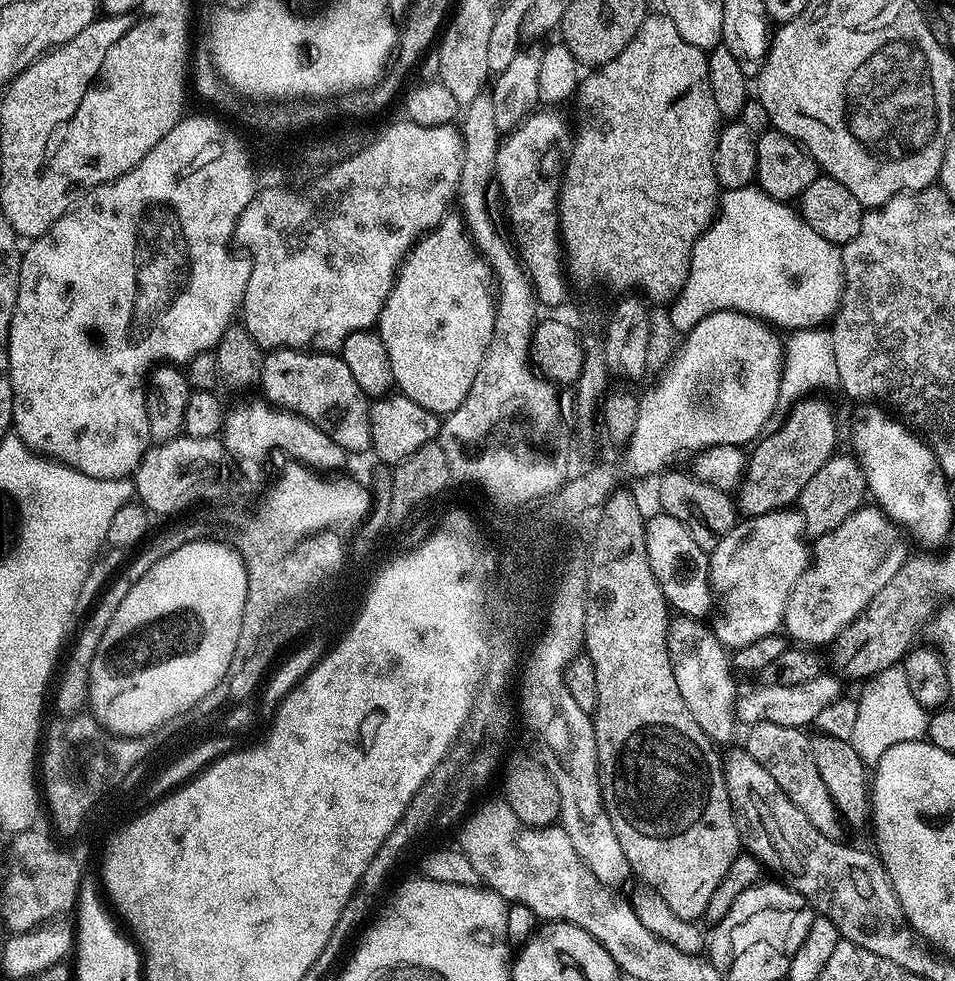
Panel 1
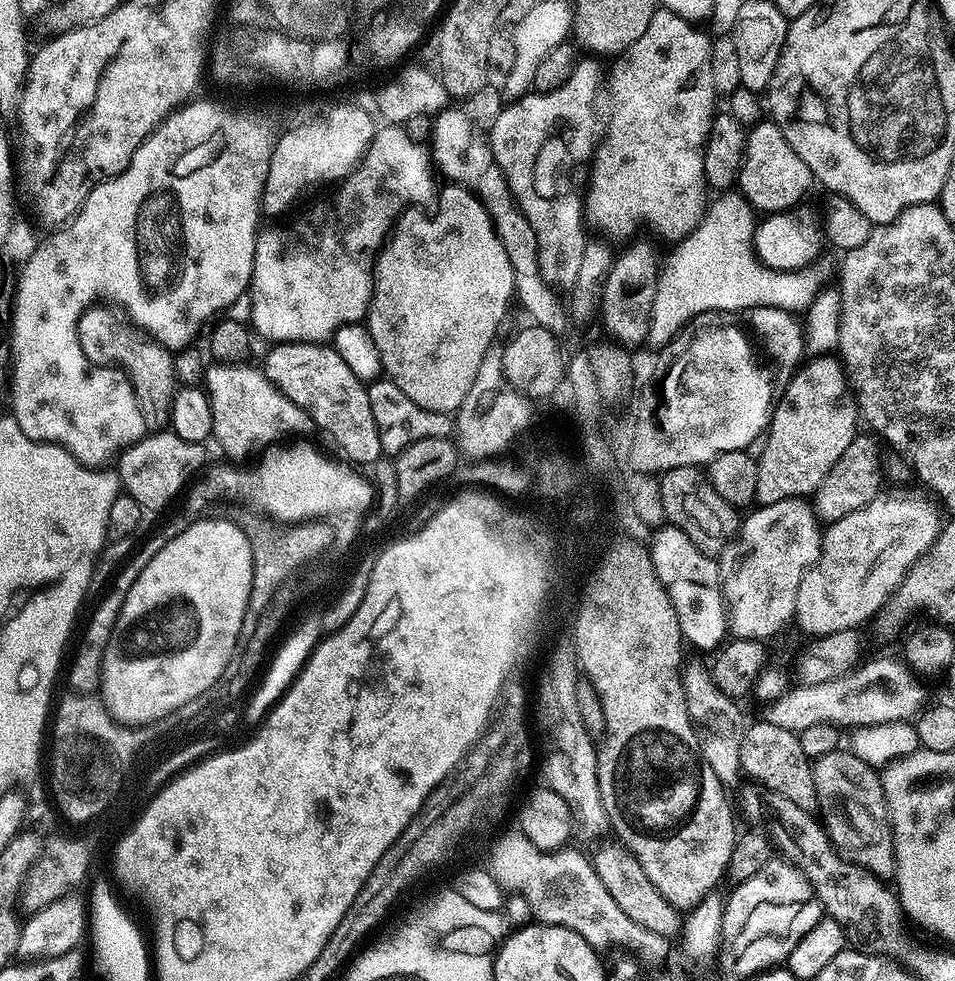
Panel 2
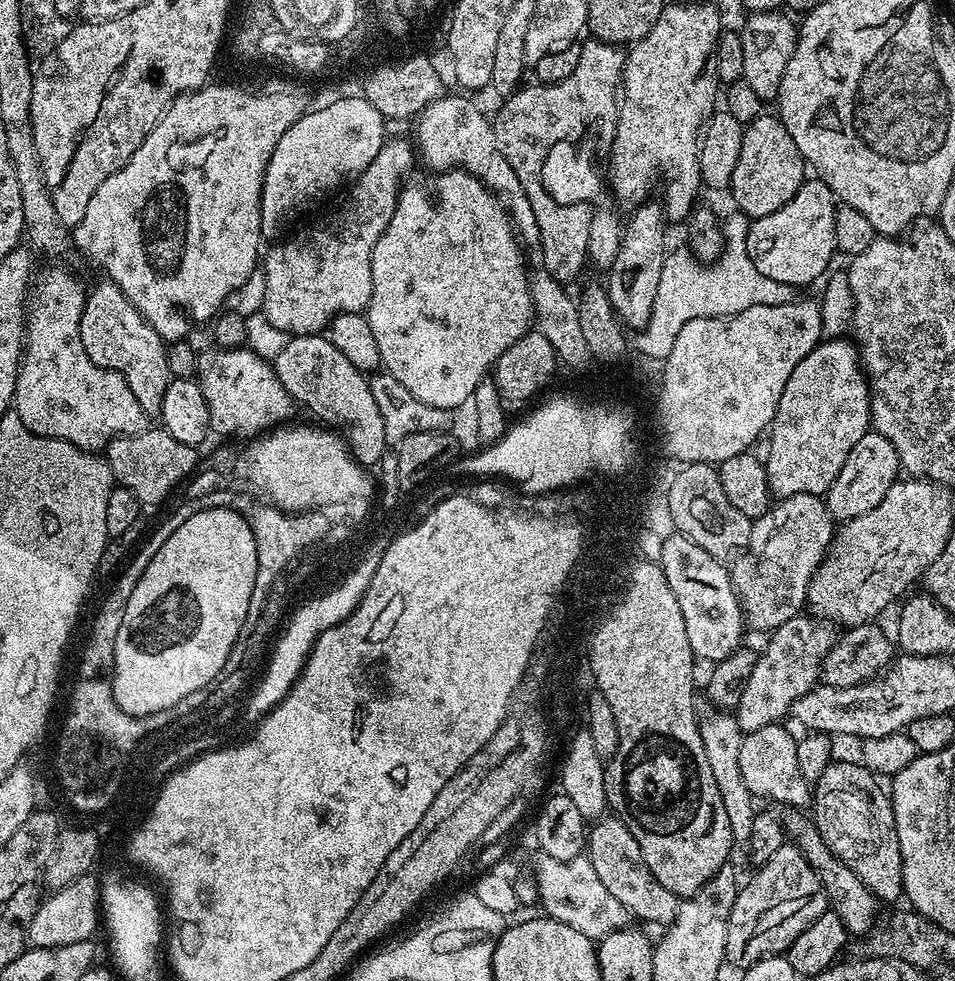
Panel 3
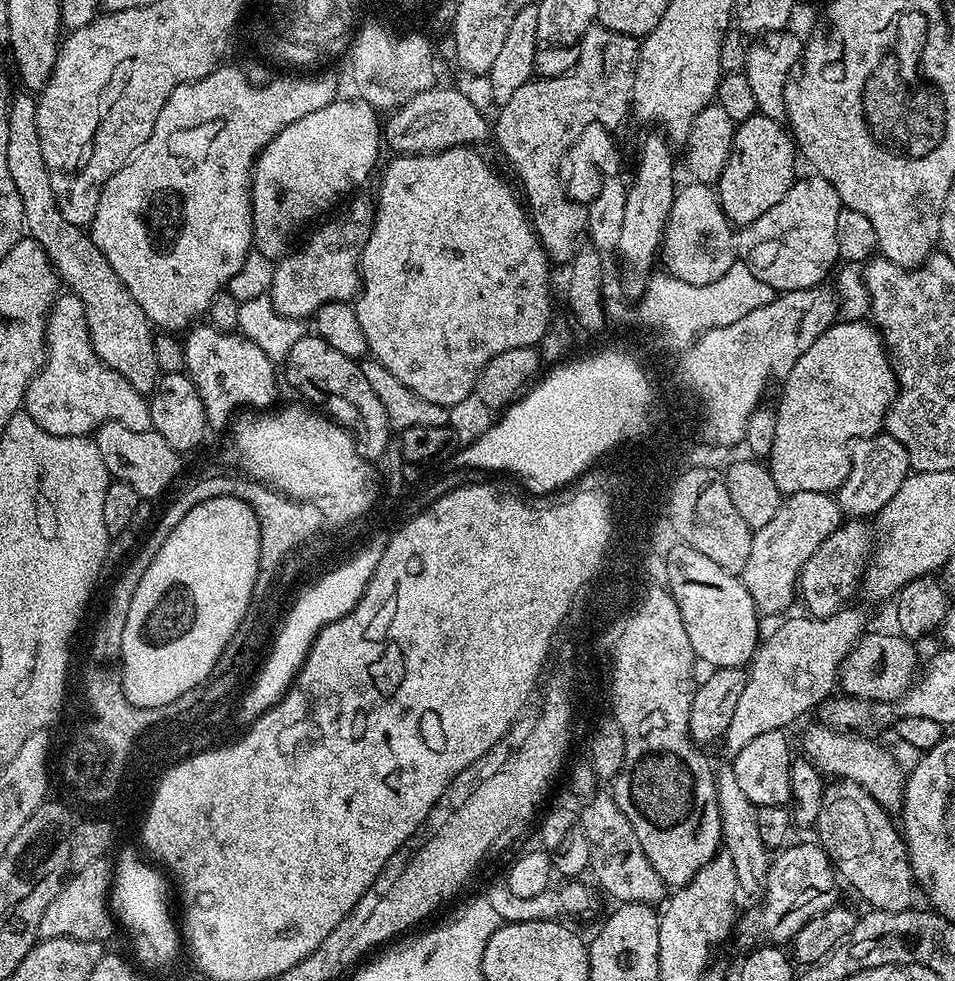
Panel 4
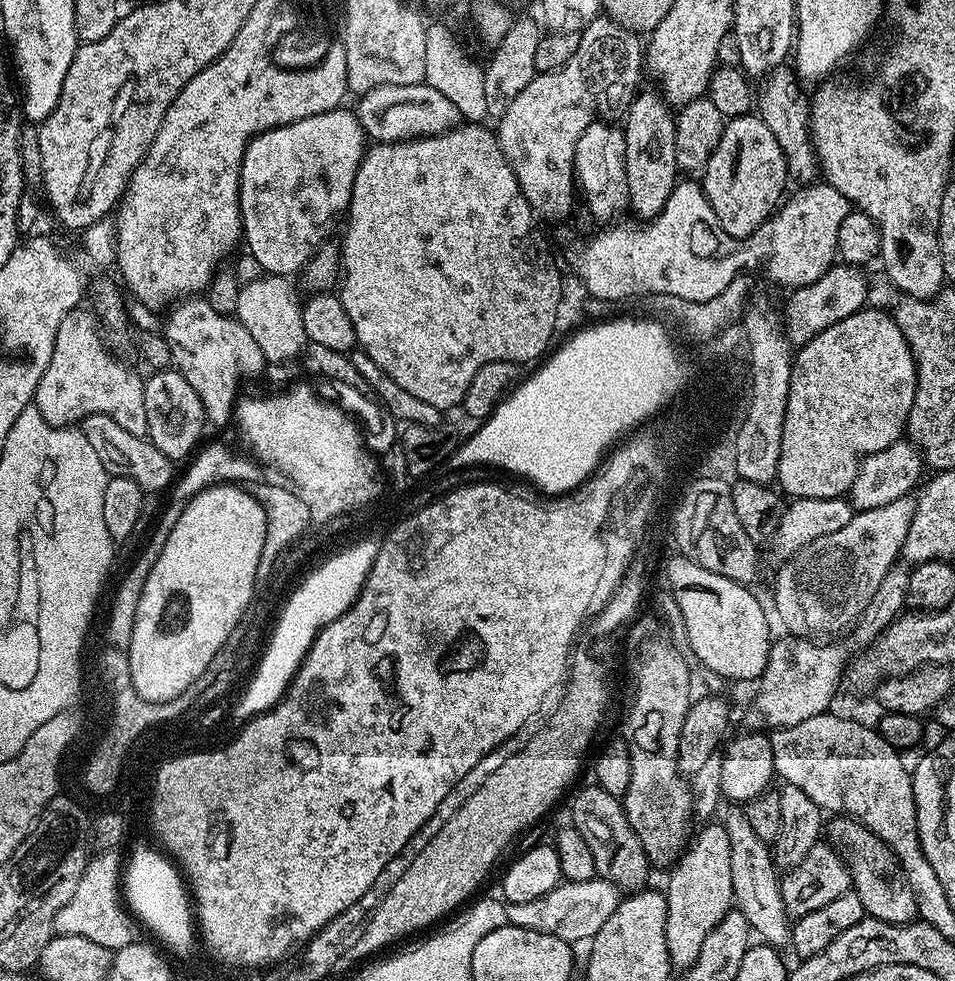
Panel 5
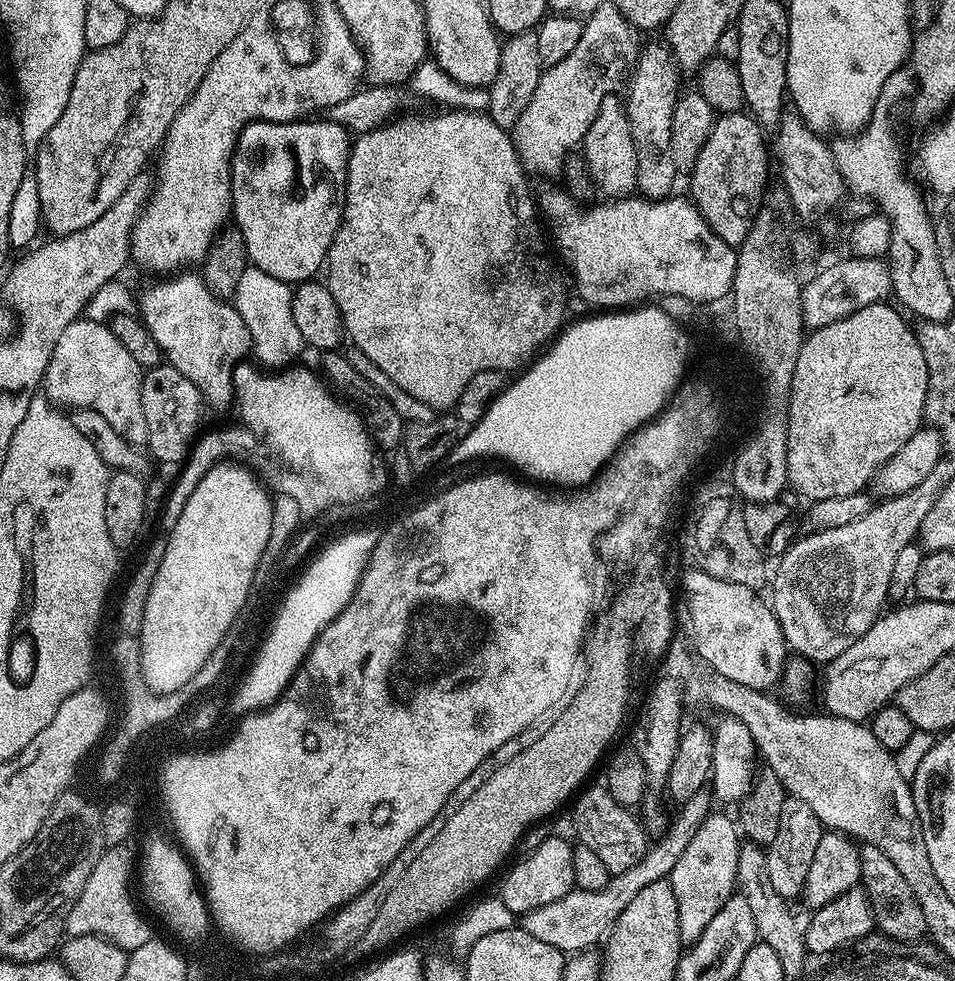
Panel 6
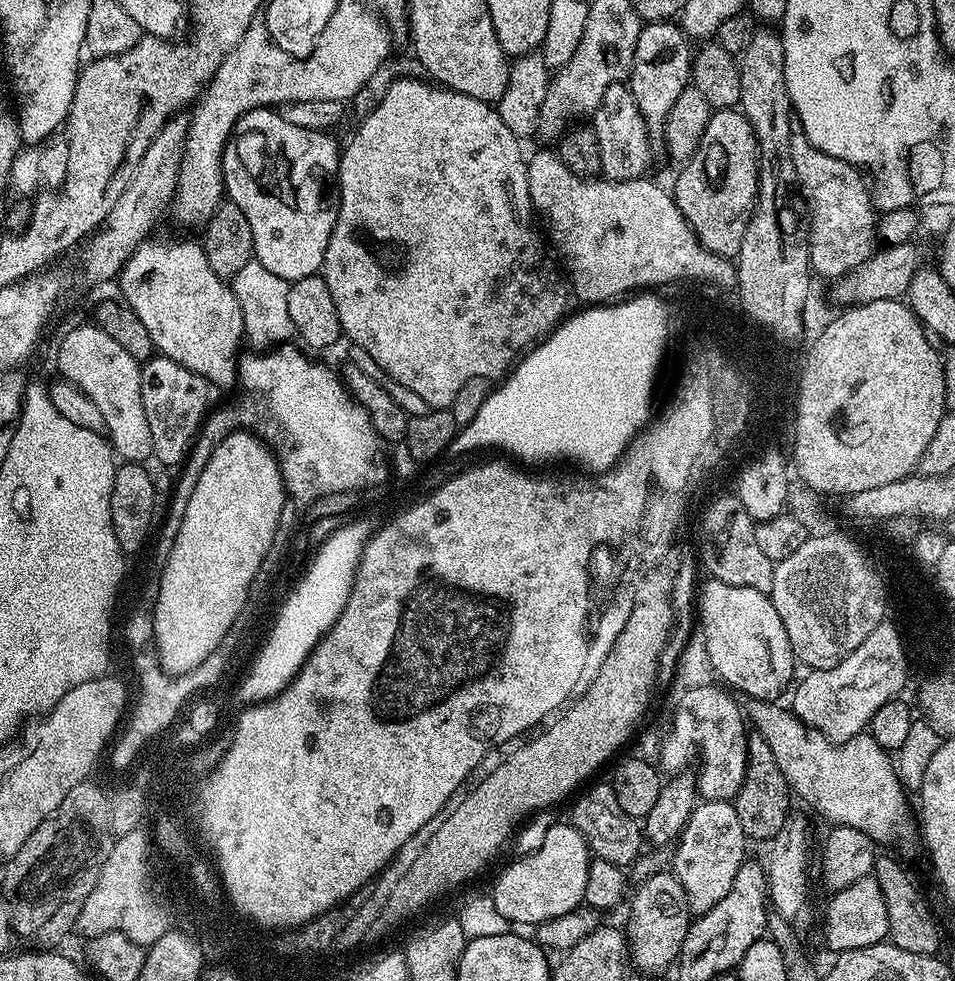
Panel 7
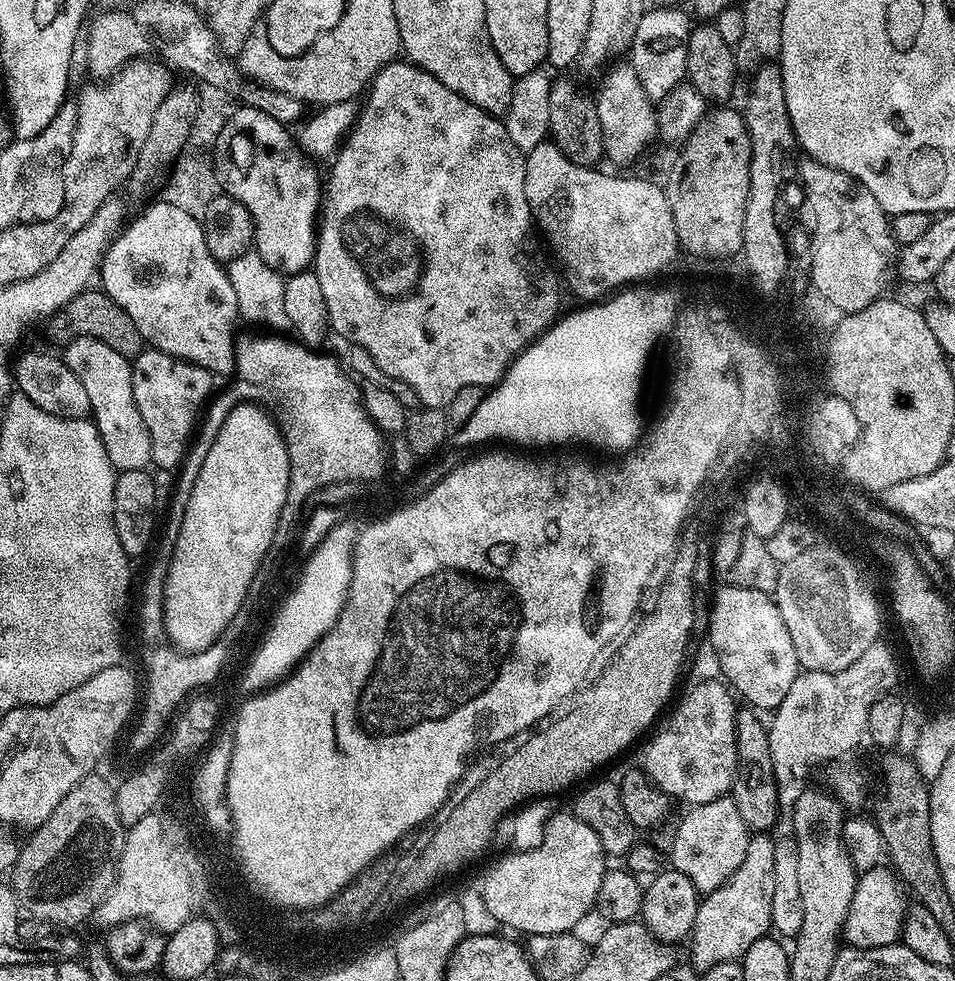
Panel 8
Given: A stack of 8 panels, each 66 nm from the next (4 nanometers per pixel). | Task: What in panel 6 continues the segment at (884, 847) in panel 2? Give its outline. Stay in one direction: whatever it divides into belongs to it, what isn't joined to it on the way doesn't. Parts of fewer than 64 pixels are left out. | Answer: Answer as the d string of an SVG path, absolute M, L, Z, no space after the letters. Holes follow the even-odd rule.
M864 844L860 848L860 884L868 894L868 900L872 903L872 919L875 927L883 935L893 942L901 940L909 946L923 941L928 936L926 930L926 917L922 914L922 906L918 906L918 898L914 898L914 890L902 878L898 866L870 844Z

